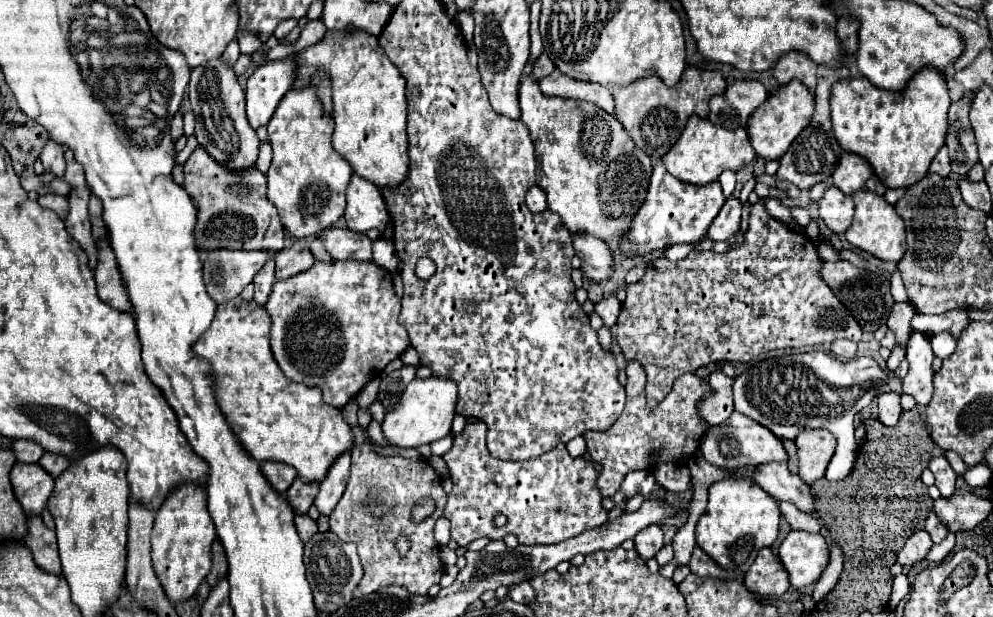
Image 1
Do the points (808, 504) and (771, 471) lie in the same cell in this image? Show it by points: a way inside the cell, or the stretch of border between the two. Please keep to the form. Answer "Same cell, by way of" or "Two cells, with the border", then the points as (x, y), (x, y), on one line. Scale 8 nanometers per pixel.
Same cell, by way of (780, 490)

